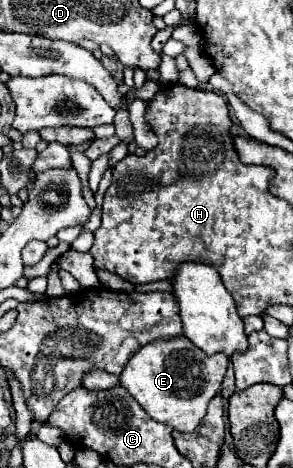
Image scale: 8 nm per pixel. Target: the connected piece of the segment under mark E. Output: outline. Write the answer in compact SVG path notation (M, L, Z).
M186 337L162 339L148 343L134 353L120 375L120 385L130 391L154 421L166 423L182 433L192 433L206 415L210 399L220 391L226 367L226 355L218 353L208 357Z

